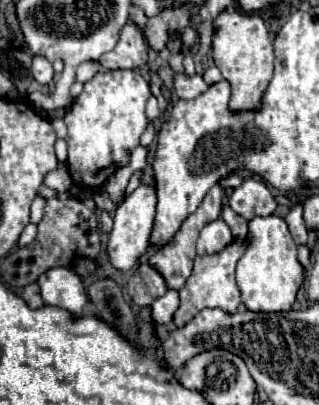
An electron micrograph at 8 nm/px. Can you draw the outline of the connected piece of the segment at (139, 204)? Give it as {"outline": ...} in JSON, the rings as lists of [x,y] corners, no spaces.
{"outline":[[[140,184],[118,208],[114,216],[114,228],[108,240],[108,256],[114,268],[130,270],[138,258],[150,246],[150,232],[154,226],[154,212],[156,212],[156,188],[154,184]]]}

